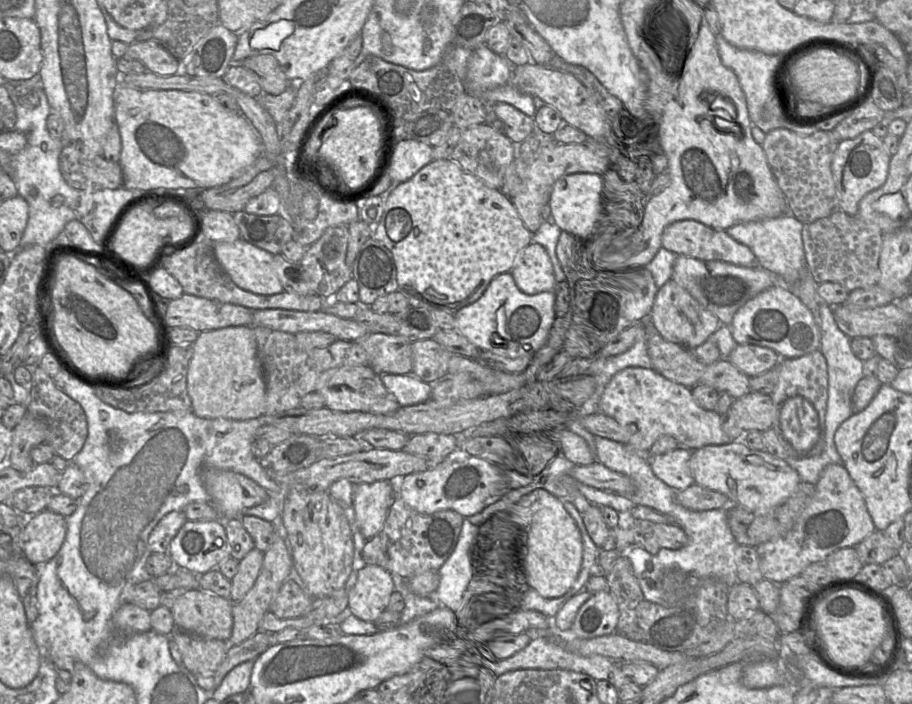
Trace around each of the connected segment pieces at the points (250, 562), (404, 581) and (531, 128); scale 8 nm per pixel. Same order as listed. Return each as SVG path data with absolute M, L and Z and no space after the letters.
M253 548L239 561L238 571L231 580L230 600L233 603L243 599L254 585L263 564L263 555L263 552L257 548Z
M395 573L390 574L395 584L395 590L402 595L405 603L398 626L406 624L416 617L435 611L440 607L430 596L421 597L414 594L408 587L409 578L404 578Z
M503 102L489 105L496 117L505 124L505 135L515 145L519 145L528 135L536 131L534 118L527 116L514 106Z

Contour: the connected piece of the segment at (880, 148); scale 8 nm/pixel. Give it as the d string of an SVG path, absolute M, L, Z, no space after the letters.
M872 130L865 131L856 138L840 141L832 160L831 169L841 211L850 216L858 215L860 200L886 182L891 157L887 153L882 139L876 136Z

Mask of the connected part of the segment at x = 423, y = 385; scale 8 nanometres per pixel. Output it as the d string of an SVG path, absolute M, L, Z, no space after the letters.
M382 374L386 389L392 393L401 407L416 405L431 399L432 385L412 374Z

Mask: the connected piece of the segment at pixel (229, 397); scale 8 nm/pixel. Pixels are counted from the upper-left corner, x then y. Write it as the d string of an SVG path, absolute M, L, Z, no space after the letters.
M253 326L200 332L187 373L192 412L201 418L249 420L265 414L266 384Z

